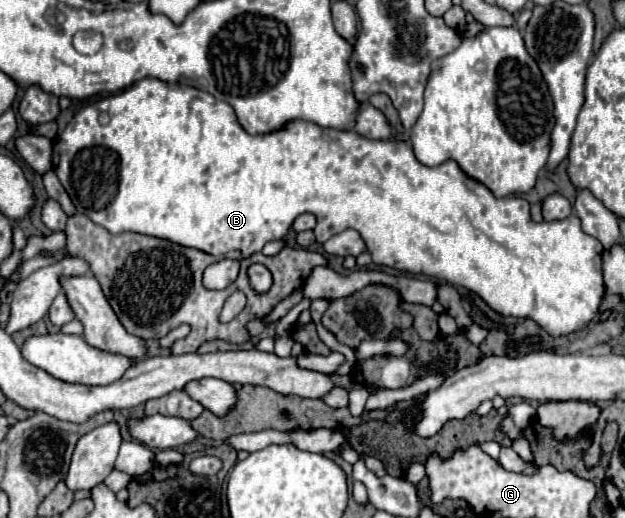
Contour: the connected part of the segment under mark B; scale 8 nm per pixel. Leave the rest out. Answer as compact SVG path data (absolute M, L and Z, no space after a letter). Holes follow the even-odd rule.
M143 78L141 82L129 86L113 96L107 96L93 106L85 106L83 110L79 110L73 116L73 120L67 124L67 128L55 138L53 148L55 148L55 156L59 158L59 162L53 162L53 170L59 176L67 194L71 196L77 212L85 214L95 224L107 228L113 234L139 232L139 234L147 234L147 236L155 236L155 238L165 238L175 244L181 244L181 246L197 248L211 256L223 256L231 250L239 250L243 254L243 258L249 258L251 254L261 252L265 242L281 240L299 214L311 212L317 218L317 226L315 226L317 242L325 242L327 238L331 238L347 228L353 228L365 240L367 250L373 256L375 264L403 270L409 274L425 274L425 276L431 276L437 280L445 280L453 286L463 286L463 288L479 294L489 304L489 308L493 308L495 312L499 312L503 316L515 316L515 318L533 318L551 336L571 334L571 332L585 328L595 318L595 314L599 310L599 302L605 294L603 274L601 274L603 246L597 238L591 238L589 234L583 232L577 214L571 214L559 222L535 224L535 222L531 222L531 216L529 216L529 204L523 198L499 198L497 200L481 182L467 178L463 174L463 170L459 168L459 164L453 160L439 164L439 168L423 166L415 158L409 142L405 142L405 140L399 142L397 138L387 138L383 142L375 142L371 138L363 138L363 136L355 134L355 130L327 130L327 128L315 126L315 122L303 122L303 120L287 122L287 126L283 126L283 130L273 130L271 134L251 136L239 126L235 112L231 110L231 106L227 106L227 102L217 100L211 94L201 92L193 86L159 82L159 78ZM103 114L107 114L107 118L109 118L107 124L101 122Z

